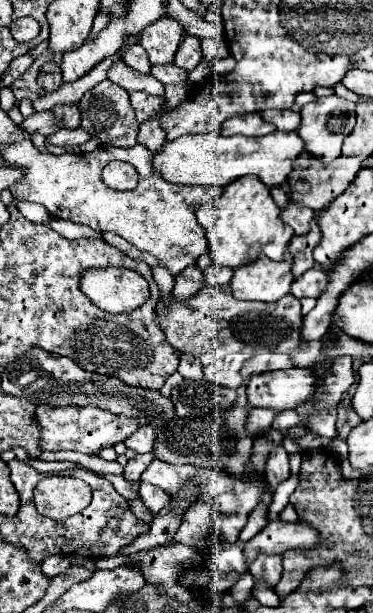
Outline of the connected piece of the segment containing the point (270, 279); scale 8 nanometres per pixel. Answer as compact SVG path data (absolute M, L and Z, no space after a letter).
M264 255L256 261L242 265L234 271L230 281L232 295L244 301L278 301L290 293L292 285L292 257L284 255L284 261L276 263Z

